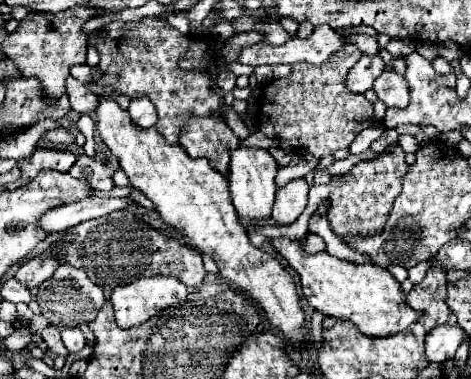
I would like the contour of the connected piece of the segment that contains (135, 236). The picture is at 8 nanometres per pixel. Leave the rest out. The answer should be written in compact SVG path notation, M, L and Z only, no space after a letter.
M125 209L71 227L63 235L61 247L65 249L63 251L65 261L77 269L85 269L89 279L93 279L103 289L115 289L119 285L127 285L133 283L135 279L151 275L177 277L187 287L195 287L205 279L201 253L149 227L147 223L139 221L137 217L133 217L133 213Z

